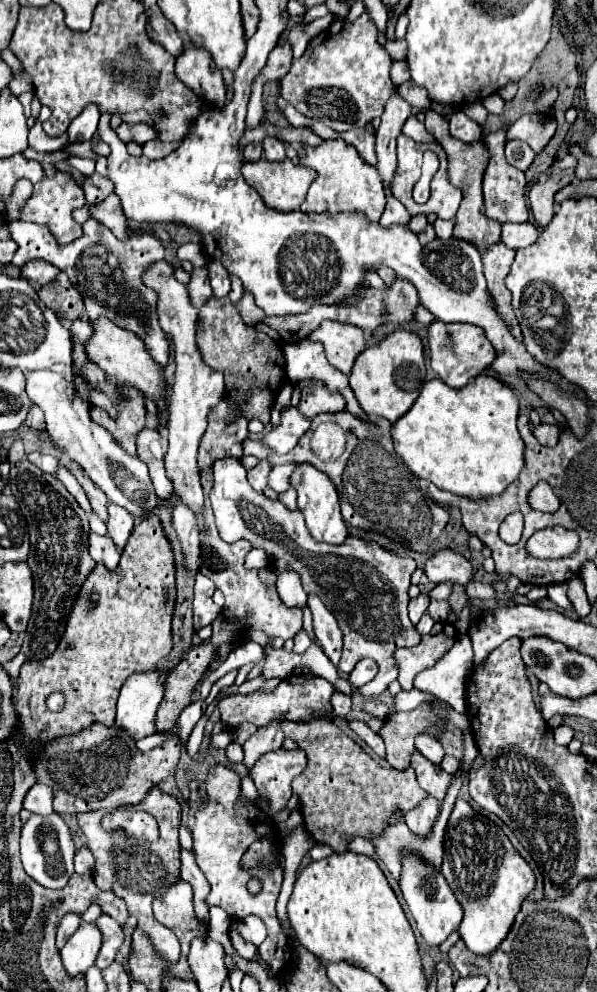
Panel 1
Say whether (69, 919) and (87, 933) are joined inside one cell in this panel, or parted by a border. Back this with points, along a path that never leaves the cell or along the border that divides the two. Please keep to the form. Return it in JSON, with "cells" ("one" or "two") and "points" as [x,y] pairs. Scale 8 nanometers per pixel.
{"cells":"two","points":[[59,949],[66,945],[70,936],[80,927],[81,922]]}

